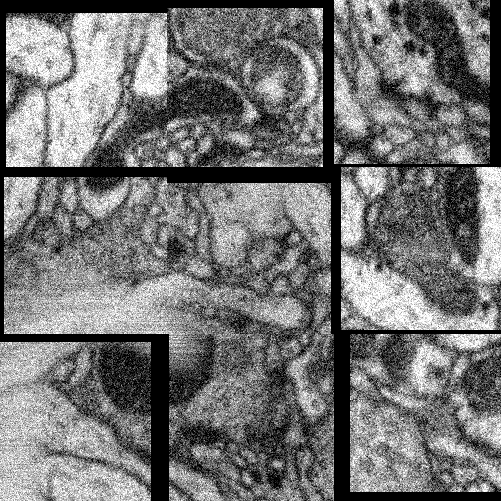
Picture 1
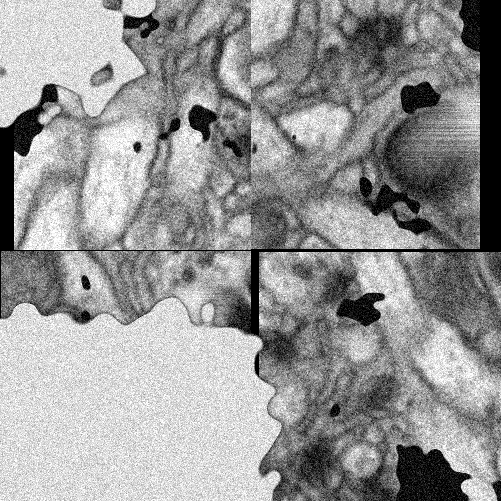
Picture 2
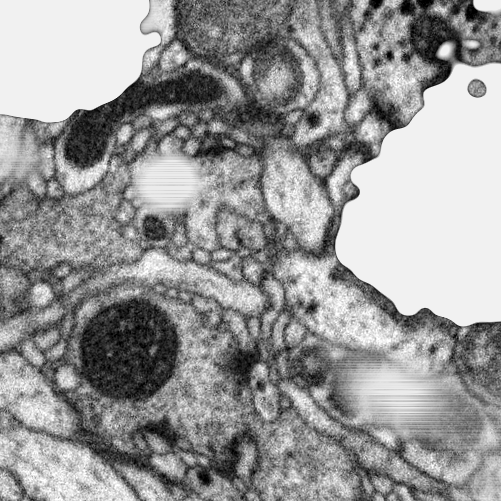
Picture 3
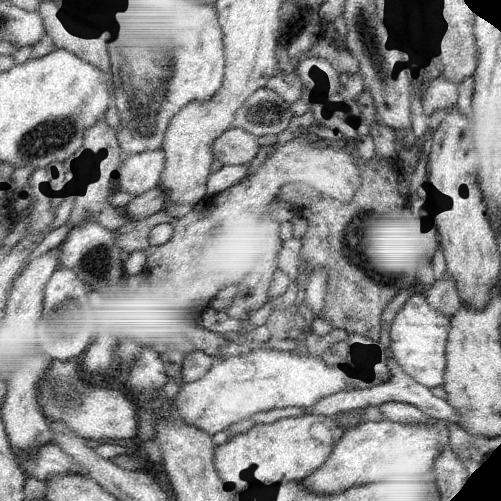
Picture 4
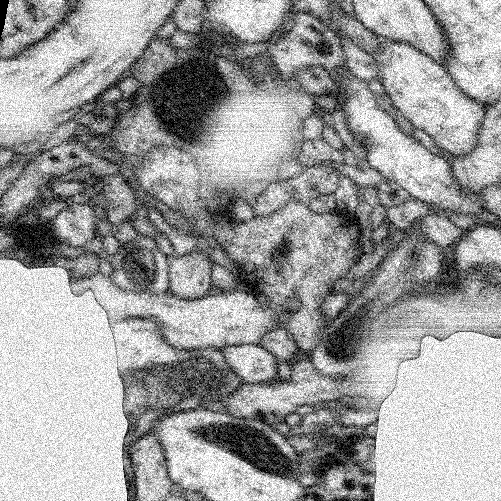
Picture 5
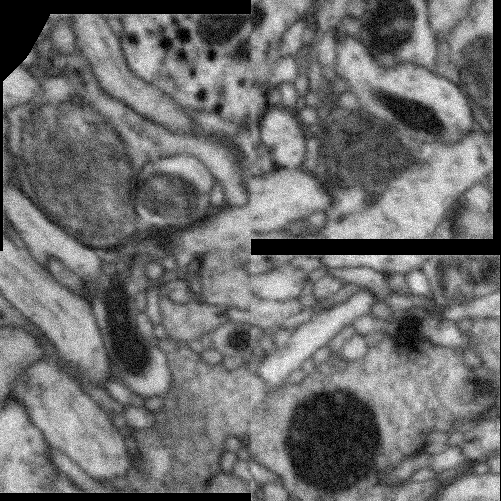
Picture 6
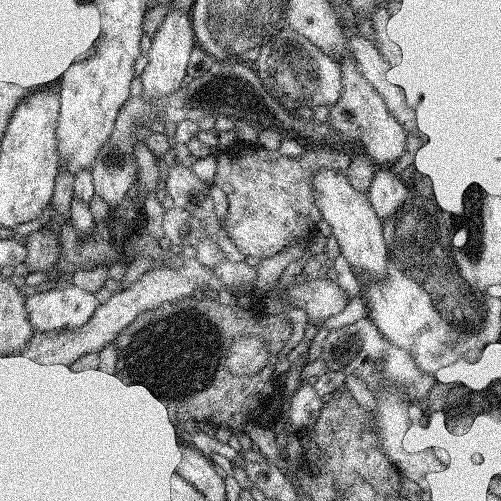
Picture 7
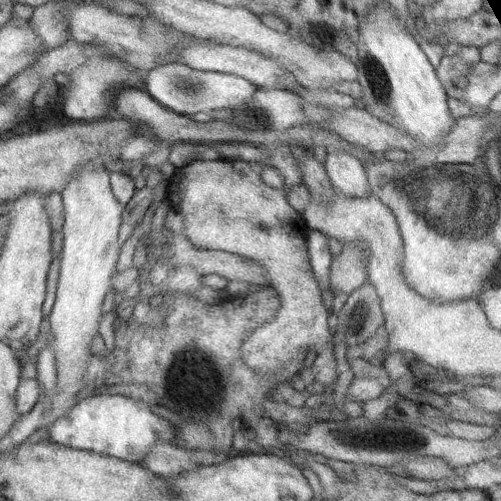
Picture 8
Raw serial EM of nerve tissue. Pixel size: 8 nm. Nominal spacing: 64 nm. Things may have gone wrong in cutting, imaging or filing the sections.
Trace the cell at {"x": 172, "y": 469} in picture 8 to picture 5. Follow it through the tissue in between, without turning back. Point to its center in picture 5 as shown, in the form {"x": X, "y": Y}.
{"x": 186, "y": 12}

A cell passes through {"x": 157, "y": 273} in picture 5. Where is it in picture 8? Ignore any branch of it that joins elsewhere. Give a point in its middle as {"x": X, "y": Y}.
{"x": 361, "y": 317}

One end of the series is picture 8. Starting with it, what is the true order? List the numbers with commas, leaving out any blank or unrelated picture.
8, 4, 5, 2, 7, 1, 3, 6

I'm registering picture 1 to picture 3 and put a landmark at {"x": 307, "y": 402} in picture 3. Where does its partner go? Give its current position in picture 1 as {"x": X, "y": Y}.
{"x": 363, "y": 382}

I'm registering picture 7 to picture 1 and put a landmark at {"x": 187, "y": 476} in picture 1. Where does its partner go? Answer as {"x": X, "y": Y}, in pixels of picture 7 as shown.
{"x": 194, "y": 468}

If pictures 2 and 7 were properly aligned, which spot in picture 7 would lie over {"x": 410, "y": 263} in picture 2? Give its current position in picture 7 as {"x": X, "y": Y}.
{"x": 384, "y": 223}

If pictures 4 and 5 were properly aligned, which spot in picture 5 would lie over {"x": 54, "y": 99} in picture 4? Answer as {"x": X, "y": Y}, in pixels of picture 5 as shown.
{"x": 223, "y": 463}

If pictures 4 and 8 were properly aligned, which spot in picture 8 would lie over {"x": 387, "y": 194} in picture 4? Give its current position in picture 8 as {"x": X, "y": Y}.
{"x": 251, "y": 406}

